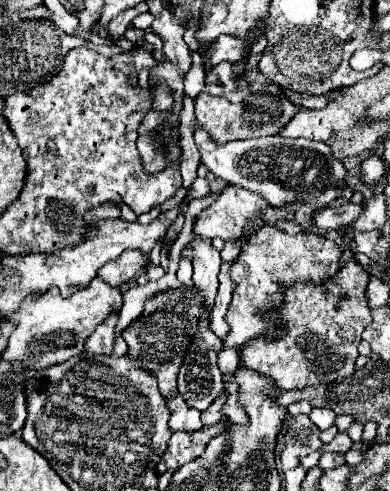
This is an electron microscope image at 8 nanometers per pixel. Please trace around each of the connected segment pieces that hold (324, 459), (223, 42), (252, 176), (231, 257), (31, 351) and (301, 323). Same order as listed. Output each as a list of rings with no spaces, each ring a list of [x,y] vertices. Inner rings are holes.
[[[324,452],[322,453],[318,466],[326,471],[329,469],[337,468],[345,464],[345,454],[343,453],[332,453],[332,452]]]
[[[221,34],[207,50],[207,58],[211,64],[219,64],[221,60],[239,62],[249,54],[249,42],[237,36]]]
[[[197,128],[195,144],[201,152],[201,162],[209,172],[225,180],[227,184],[257,192],[271,206],[279,208],[317,198],[327,188],[327,184],[329,188],[339,188],[339,174],[345,174],[343,162],[333,156],[331,146],[325,142],[267,136],[217,144],[203,128]]]
[[[237,240],[237,242],[213,242],[213,246],[219,250],[219,254],[221,254],[221,260],[223,262],[235,262],[237,258],[239,258],[239,252],[241,252],[241,240]]]
[[[95,278],[89,286],[77,288],[65,298],[59,288],[49,288],[49,292],[29,298],[21,312],[13,312],[9,316],[9,322],[15,328],[1,358],[9,362],[21,360],[25,364],[25,372],[31,372],[81,354],[85,340],[95,332],[95,328],[109,316],[109,312],[113,312],[113,308],[121,308],[121,296],[123,294],[119,288],[105,284],[101,278]]]
[[[347,262],[337,274],[323,282],[313,282],[313,280],[301,280],[283,290],[283,304],[281,308],[273,310],[269,316],[277,316],[277,326],[285,332],[283,336],[257,336],[255,340],[249,340],[239,350],[241,364],[257,370],[265,376],[271,376],[279,388],[291,390],[291,388],[305,388],[305,386],[317,386],[317,384],[329,384],[337,378],[351,376],[355,372],[355,360],[359,356],[359,342],[361,342],[361,332],[371,324],[371,310],[367,306],[365,290],[369,284],[369,274],[365,268],[361,270],[361,264],[357,262]]]

